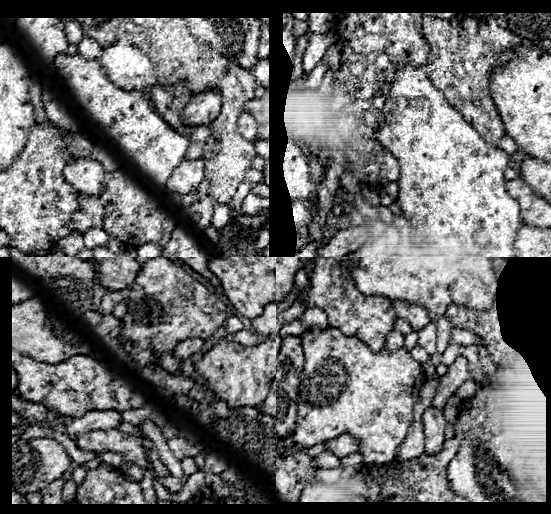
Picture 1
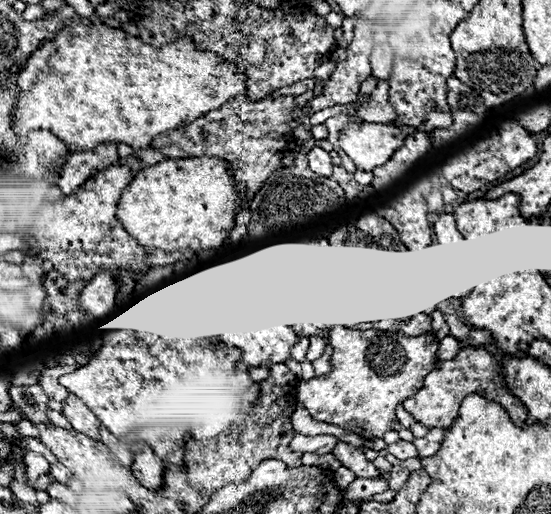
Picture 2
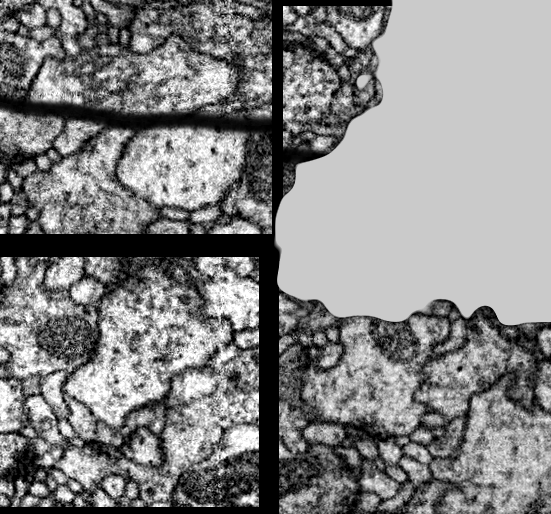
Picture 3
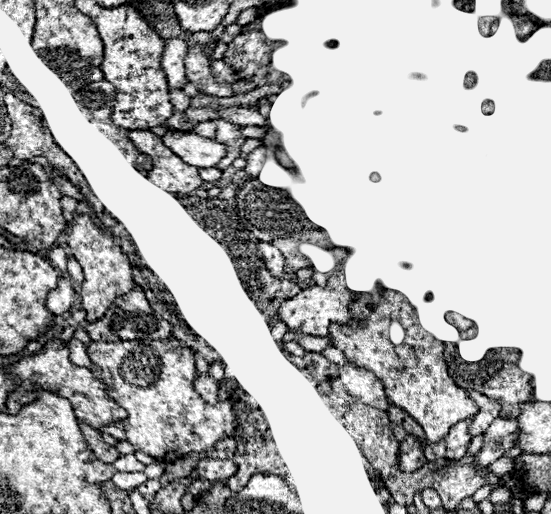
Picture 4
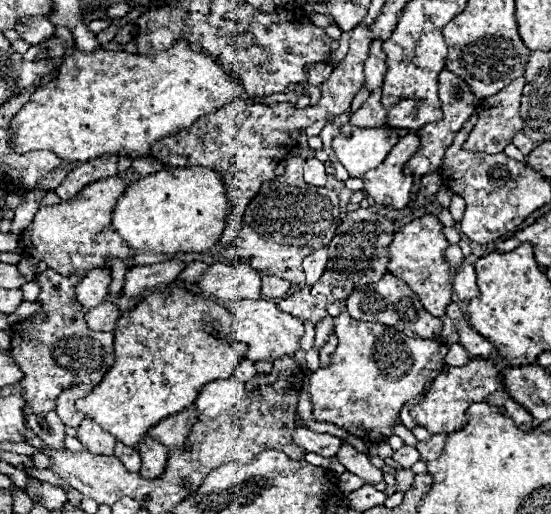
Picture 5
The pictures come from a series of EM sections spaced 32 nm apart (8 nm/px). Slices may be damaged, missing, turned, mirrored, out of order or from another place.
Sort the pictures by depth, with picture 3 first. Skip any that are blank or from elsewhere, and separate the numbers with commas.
3, 4, 1, 2, 5

